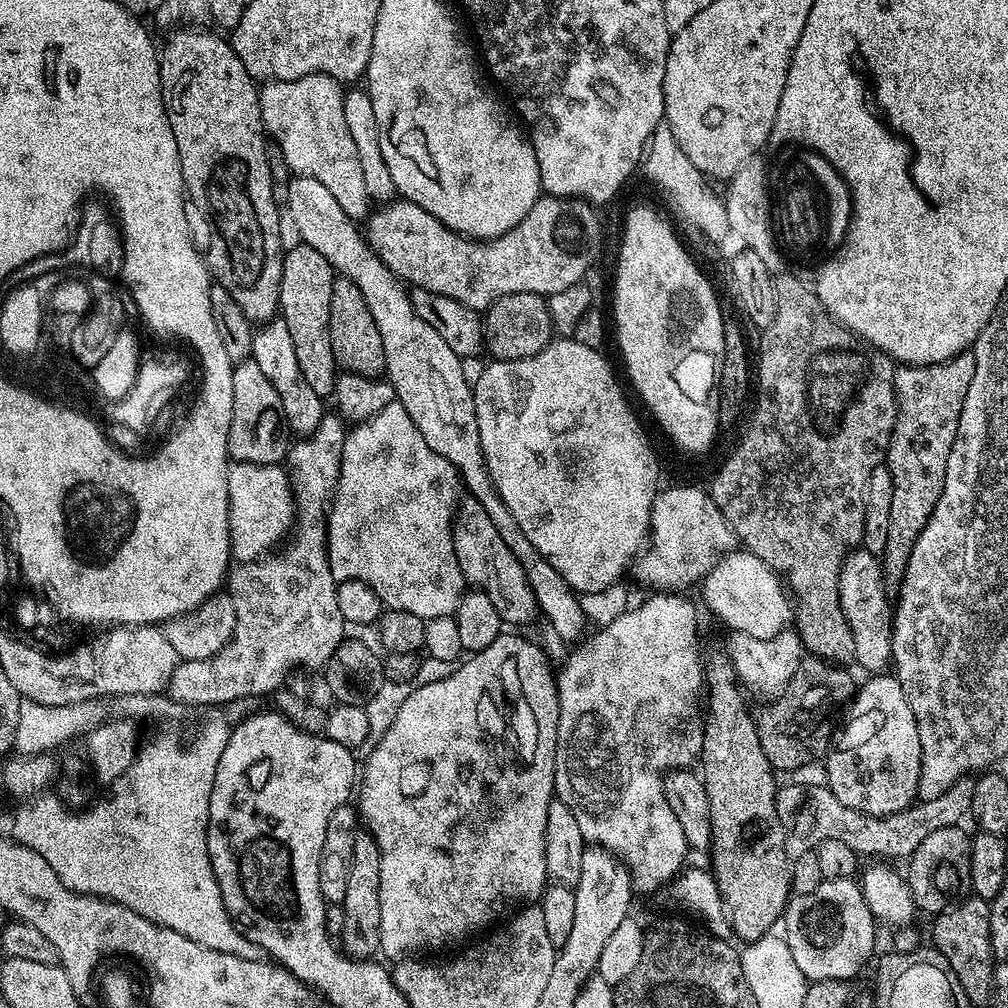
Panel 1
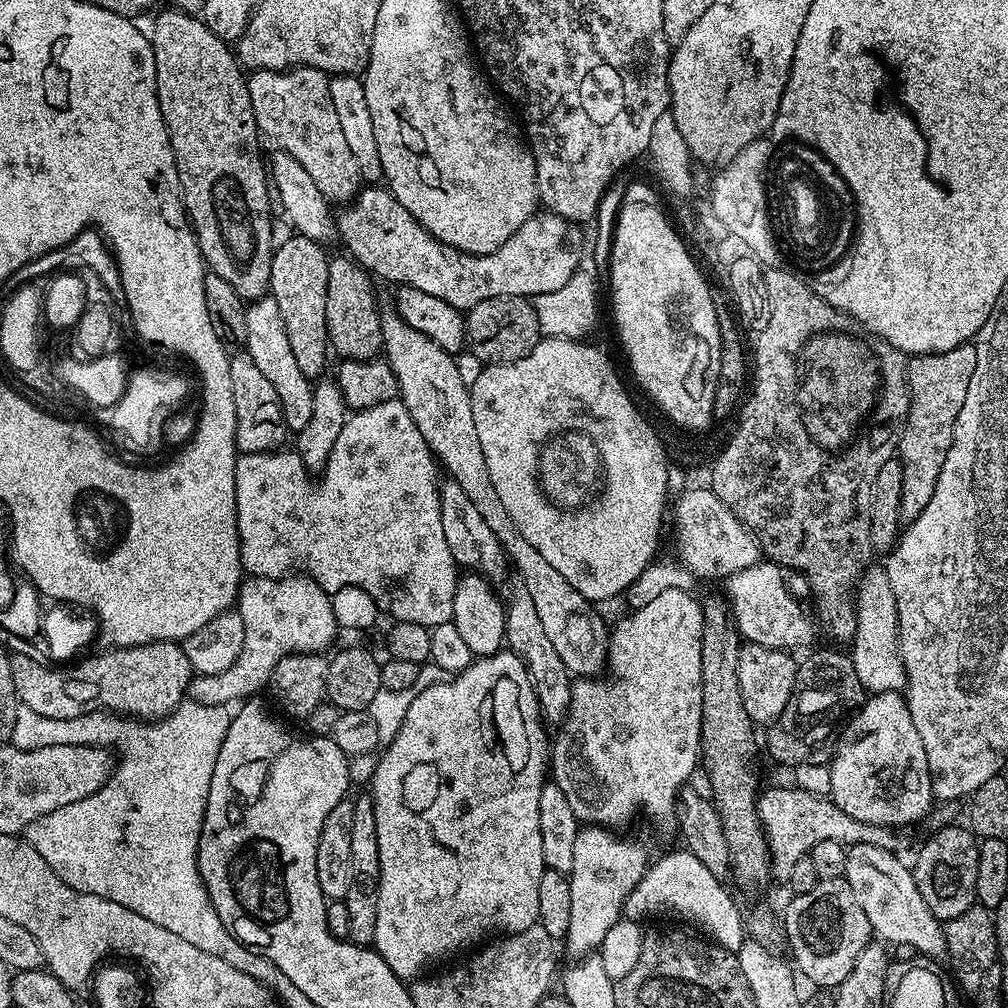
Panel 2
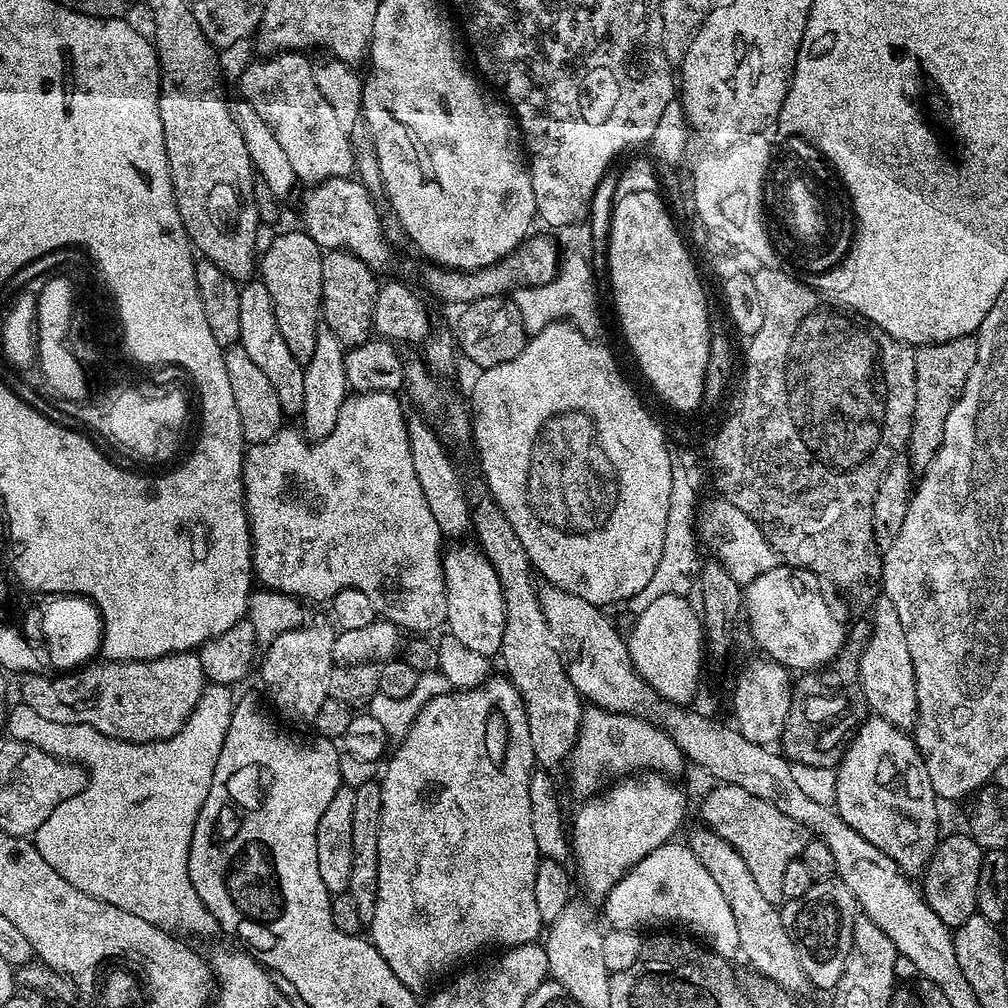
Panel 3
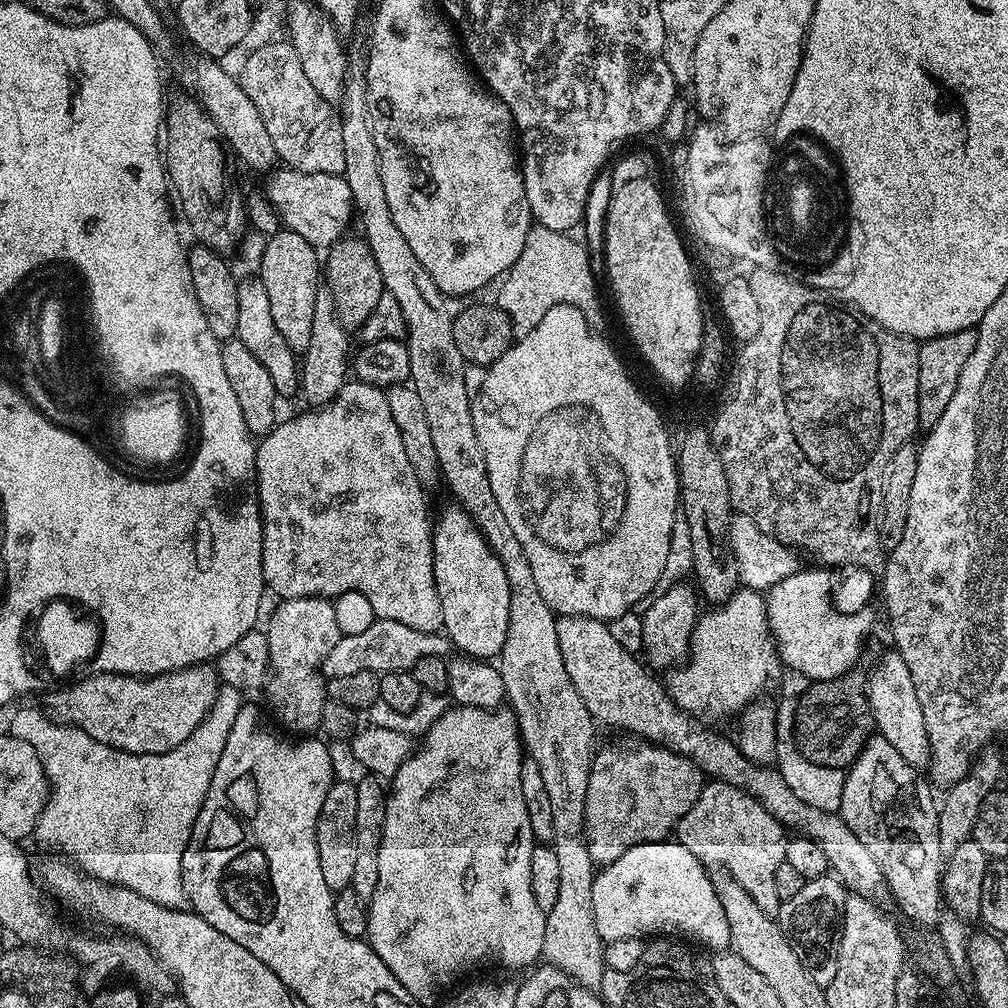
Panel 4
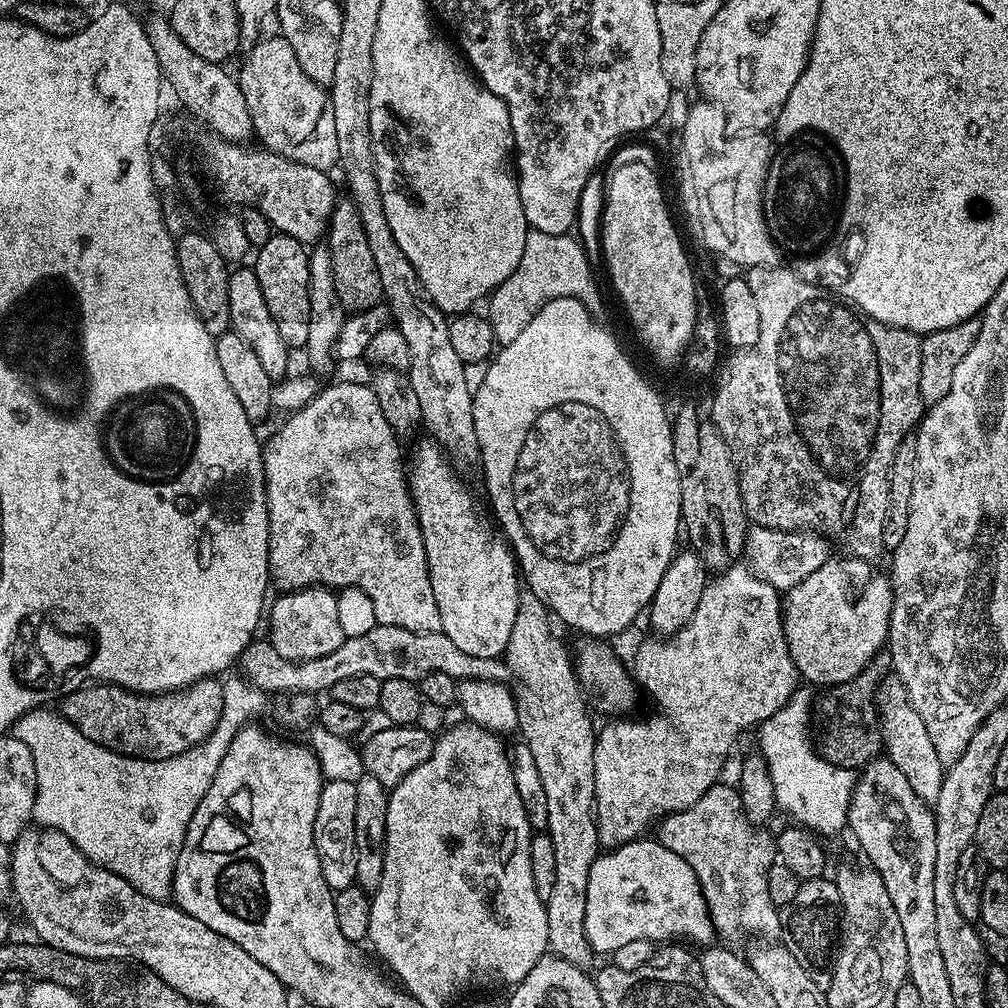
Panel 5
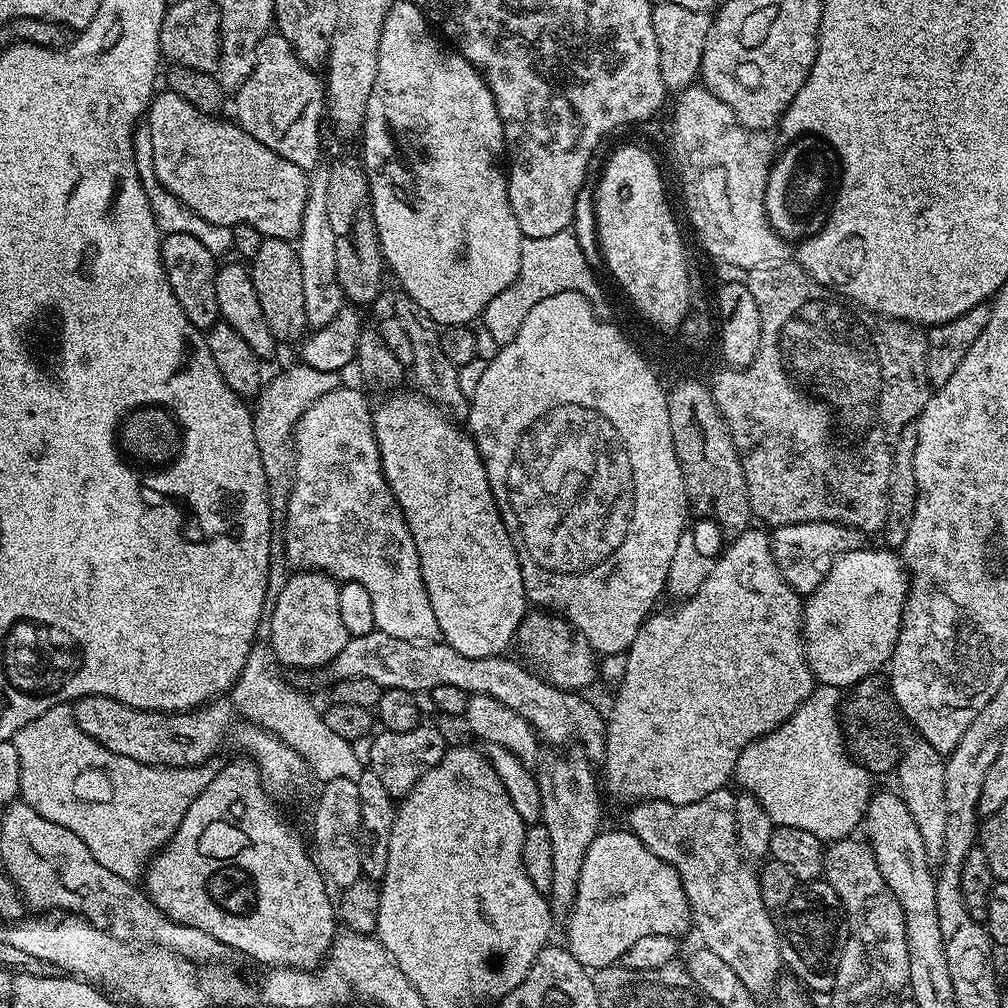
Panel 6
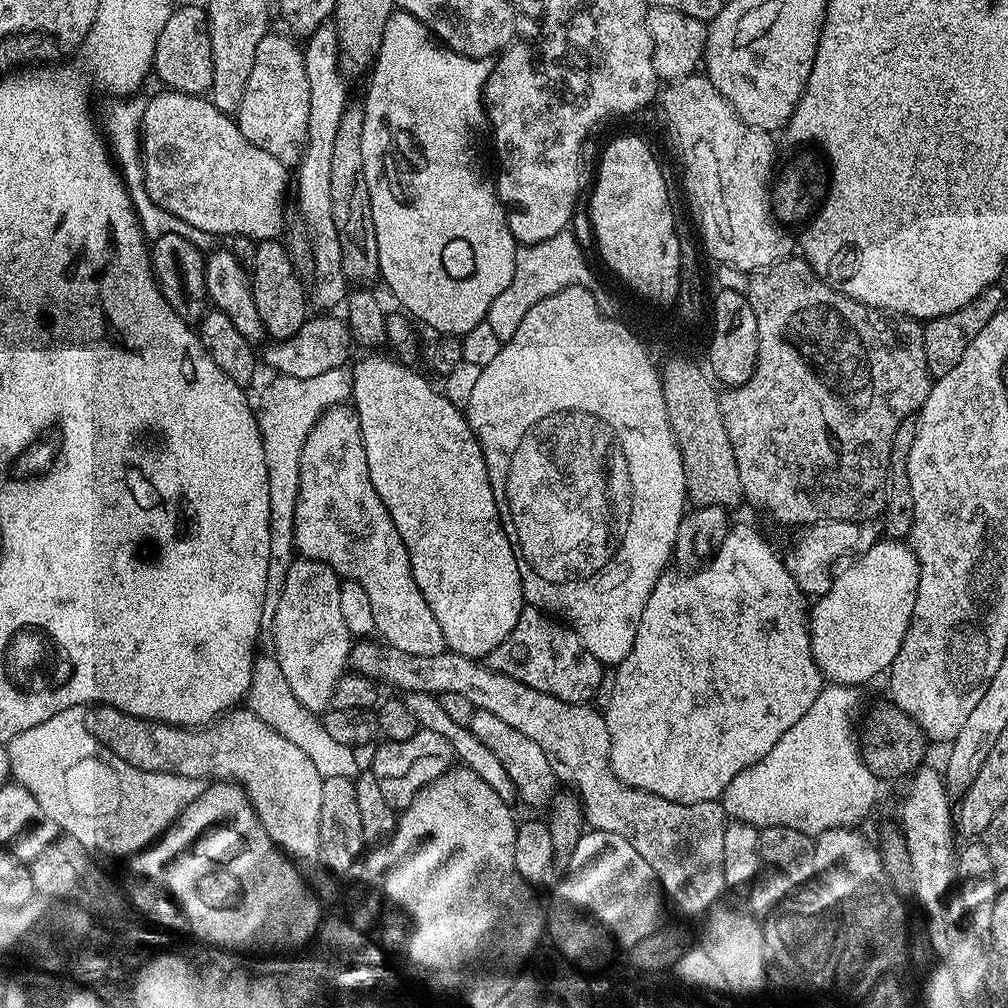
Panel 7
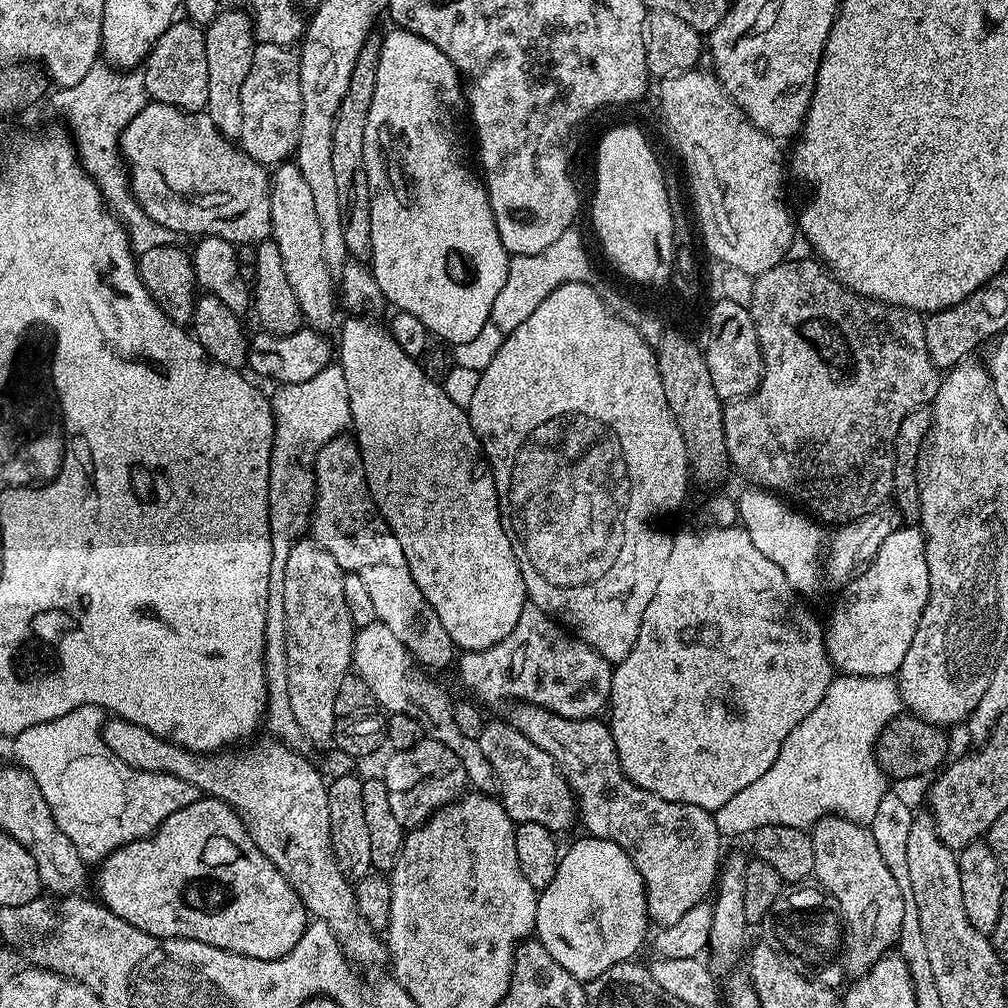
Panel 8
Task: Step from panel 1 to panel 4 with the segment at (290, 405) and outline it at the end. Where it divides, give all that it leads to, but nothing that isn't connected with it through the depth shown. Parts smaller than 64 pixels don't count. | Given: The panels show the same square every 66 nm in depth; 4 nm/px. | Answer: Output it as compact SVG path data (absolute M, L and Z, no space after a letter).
M252 274L238 283L238 330L235 339L250 349L250 354L262 362L262 367L270 373L270 382L274 382L277 397L297 395L300 387L300 364L297 353L286 346L274 318L270 314L270 302L266 299L266 286L262 286L259 275Z

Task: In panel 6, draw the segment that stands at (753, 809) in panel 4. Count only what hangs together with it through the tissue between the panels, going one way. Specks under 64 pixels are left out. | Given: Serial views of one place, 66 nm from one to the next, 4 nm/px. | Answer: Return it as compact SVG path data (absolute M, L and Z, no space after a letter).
M725 786L714 790L714 794L706 794L706 798L698 798L698 802L689 804L671 804L661 800L642 800L631 805L628 812L627 831L644 843L650 854L658 854L662 862L671 866L680 875L682 886L686 890L688 905L692 911L694 932L700 935L699 943L709 948L744 985L757 994L771 993L778 975L782 970L780 959L780 939L776 933L776 921L773 913L762 902L759 878L755 871L751 872L742 859L737 845L735 826L735 804L737 793Z

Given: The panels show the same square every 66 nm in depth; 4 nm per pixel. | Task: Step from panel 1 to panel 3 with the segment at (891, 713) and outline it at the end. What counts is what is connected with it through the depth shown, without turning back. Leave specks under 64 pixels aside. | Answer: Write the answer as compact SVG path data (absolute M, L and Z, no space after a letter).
M869 715L856 729L856 735L848 744L835 774L834 807L846 822L846 826L858 830L858 834L862 834L866 842L878 846L878 850L882 850L882 854L893 860L905 876L919 877L930 862L942 831L940 832L940 812L936 809L938 797L934 786L930 786L930 774L926 770L924 756L917 748L915 739L905 729L896 728L878 715Z

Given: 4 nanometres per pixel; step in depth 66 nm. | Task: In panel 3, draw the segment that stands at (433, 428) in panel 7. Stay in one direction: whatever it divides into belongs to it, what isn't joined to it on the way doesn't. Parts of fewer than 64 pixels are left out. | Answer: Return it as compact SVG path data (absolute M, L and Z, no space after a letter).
M456 542L444 553L444 581L446 582L446 628L458 642L464 643L469 650L492 658L499 653L502 646L502 630L506 626L506 606L502 602L502 582L494 574L494 566L484 557L479 547L472 548L468 542Z

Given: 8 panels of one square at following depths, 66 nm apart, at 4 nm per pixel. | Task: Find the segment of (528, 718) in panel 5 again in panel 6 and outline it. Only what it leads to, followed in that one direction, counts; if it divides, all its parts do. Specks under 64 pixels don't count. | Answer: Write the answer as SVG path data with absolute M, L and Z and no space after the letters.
M583 755L548 756L539 761L538 779L541 790L541 821L550 834L554 860L554 880L550 893L550 903L557 913L564 914L572 907L572 899L578 890L578 874L582 874L582 858L590 848L590 842L602 831L600 824L600 790L596 786L598 778L592 774L593 765Z

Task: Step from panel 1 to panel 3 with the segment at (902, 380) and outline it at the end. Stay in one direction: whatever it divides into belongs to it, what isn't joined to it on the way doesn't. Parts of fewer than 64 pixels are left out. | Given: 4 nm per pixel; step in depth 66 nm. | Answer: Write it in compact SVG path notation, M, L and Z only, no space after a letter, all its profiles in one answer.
M976 336L954 338L950 342L921 344L915 349L914 358L914 414L912 415L912 433L908 439L906 455L912 461L913 469L923 470L930 466L938 446L942 446L942 434L946 418L954 402L962 394L970 370L978 358Z

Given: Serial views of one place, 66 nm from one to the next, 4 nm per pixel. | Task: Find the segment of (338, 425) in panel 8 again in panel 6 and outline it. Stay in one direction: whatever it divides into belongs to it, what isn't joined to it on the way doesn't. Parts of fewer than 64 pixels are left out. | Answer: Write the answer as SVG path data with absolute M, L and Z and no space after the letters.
M296 362L293 368L282 369L269 384L267 381L261 387L259 396L255 397L254 407L251 409L254 442L258 442L258 454L266 470L273 525L283 525L284 512L288 508L294 467L294 437L298 422L302 414L306 414L306 410L310 410L310 406L314 406L314 402L322 398L322 394L330 394L330 390L341 387L340 379L342 379L341 373L314 370L303 362Z

